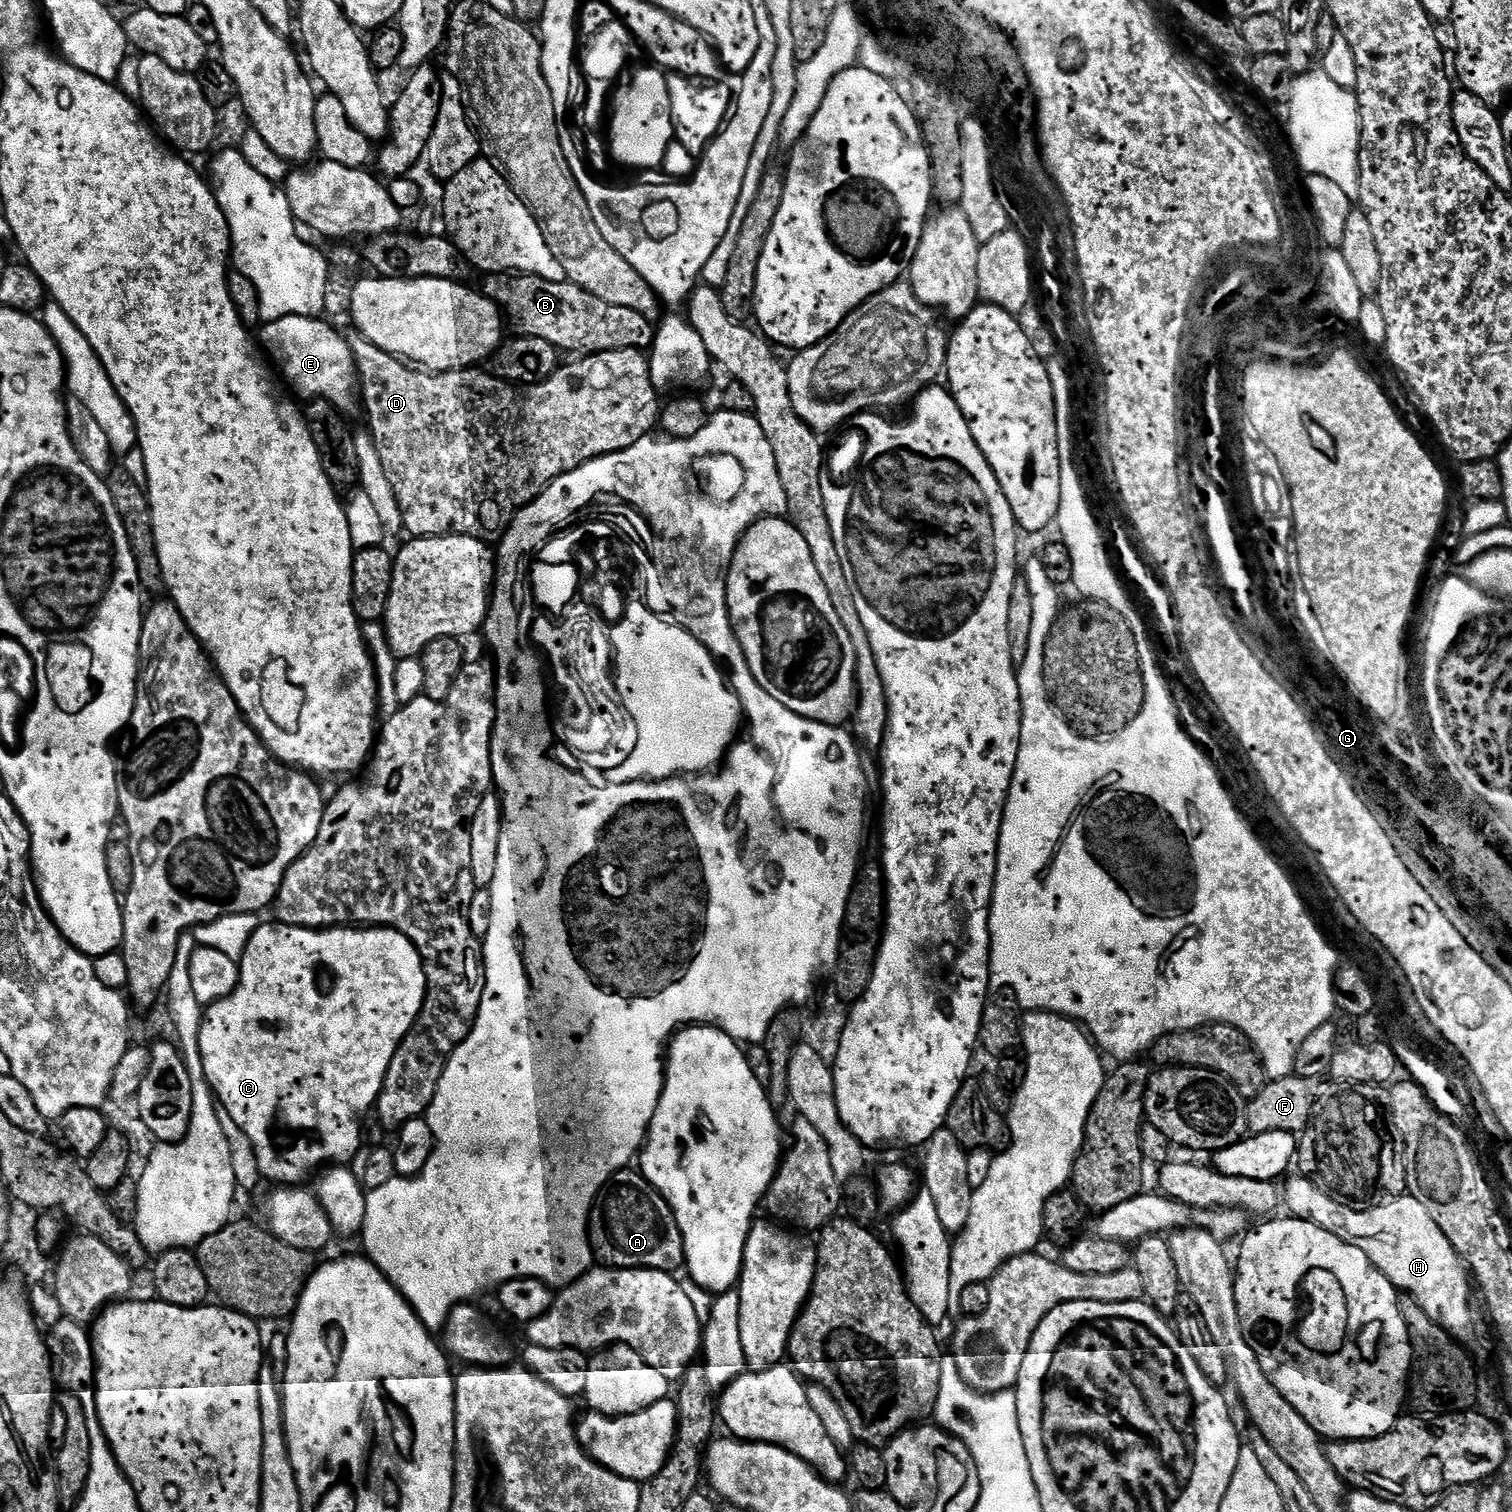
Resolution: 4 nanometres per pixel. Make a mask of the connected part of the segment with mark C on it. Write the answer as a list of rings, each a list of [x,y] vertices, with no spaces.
[[[279,922],[261,923],[258,930],[254,930],[254,934],[250,938],[250,942],[246,946],[244,955],[239,957],[240,980],[236,984],[236,988],[226,998],[222,998],[218,1002],[207,1005],[203,1009],[203,1020],[200,1030],[200,1050],[202,1062],[205,1066],[205,1074],[208,1079],[209,1086],[215,1093],[215,1099],[218,1101],[219,1107],[225,1108],[230,1114],[230,1118],[234,1118],[234,1122],[238,1122],[238,1126],[242,1126],[242,1134],[246,1134],[246,1138],[251,1142],[252,1149],[256,1155],[258,1162],[258,1170],[261,1177],[265,1181],[273,1180],[271,1183],[276,1186],[300,1186],[305,1183],[304,1179],[315,1173],[321,1166],[344,1166],[356,1156],[356,1151],[360,1148],[360,1119],[363,1118],[364,1112],[371,1113],[373,1111],[376,1100],[380,1096],[380,1091],[384,1085],[386,1078],[386,1070],[390,1070],[390,1062],[394,1058],[394,1054],[398,1050],[398,1046],[406,1038],[406,1034],[414,1026],[414,1022],[420,1017],[420,1011],[424,1005],[424,999],[428,993],[428,983],[426,982],[426,970],[422,958],[418,954],[418,950],[414,946],[414,942],[410,942],[410,938],[406,938],[398,930],[393,928],[381,928],[379,926],[337,926],[335,928],[299,928],[298,926],[290,926]]]

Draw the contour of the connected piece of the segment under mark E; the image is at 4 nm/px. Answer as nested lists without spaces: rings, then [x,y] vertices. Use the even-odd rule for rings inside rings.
[[[315,316],[270,320],[259,329],[258,340],[274,364],[276,359],[275,367],[293,393],[301,392],[305,401],[325,400],[348,414],[358,404],[357,353],[352,352],[351,346],[326,321]]]

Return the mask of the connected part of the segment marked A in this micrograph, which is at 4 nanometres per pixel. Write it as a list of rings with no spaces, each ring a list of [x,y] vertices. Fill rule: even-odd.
[[[636,1170],[614,1173],[600,1189],[588,1216],[588,1241],[592,1244],[595,1259],[609,1268],[649,1268],[676,1274],[679,1268],[681,1271],[685,1267],[684,1239],[672,1208],[653,1184]]]

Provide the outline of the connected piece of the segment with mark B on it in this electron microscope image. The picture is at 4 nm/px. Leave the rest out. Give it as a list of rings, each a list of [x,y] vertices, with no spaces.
[[[488,274],[483,279],[484,295],[496,301],[517,333],[546,338],[561,353],[591,354],[623,348],[648,350],[656,338],[656,328],[649,317],[638,314],[638,310],[626,310],[626,306],[602,302],[602,298],[568,280],[550,282],[527,274]]]

